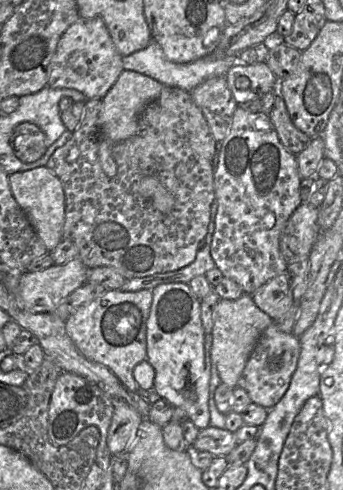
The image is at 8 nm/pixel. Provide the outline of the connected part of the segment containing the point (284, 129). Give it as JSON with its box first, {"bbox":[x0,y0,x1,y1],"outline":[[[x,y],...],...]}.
{"bbox":[268,97,311,155],"outline":[[[281,97],[275,98],[268,116],[278,135],[280,143],[289,153],[297,155],[310,143],[311,139],[292,123]]]}

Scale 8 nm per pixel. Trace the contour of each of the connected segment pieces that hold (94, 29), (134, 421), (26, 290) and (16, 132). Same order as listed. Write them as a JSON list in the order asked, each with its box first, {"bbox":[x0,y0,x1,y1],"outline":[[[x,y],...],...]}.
[{"bbox":[46,17,124,99],"outline":[[[79,17],[58,42],[48,66],[46,86],[74,89],[86,99],[102,99],[124,70],[121,59],[102,19]]]},{"bbox":[107,400,144,455],"outline":[[[124,400],[114,401],[114,413],[107,438],[112,455],[130,450],[143,420],[144,418]]]},{"bbox":[17,258,88,313],"outline":[[[79,258],[38,272],[25,272],[19,281],[17,305],[32,313],[52,313],[87,282],[88,268]]]},{"bbox":[10,122,47,163],"outline":[[[22,122],[14,128],[10,137],[10,145],[15,156],[24,163],[37,161],[47,149],[44,133],[30,122]]]}]

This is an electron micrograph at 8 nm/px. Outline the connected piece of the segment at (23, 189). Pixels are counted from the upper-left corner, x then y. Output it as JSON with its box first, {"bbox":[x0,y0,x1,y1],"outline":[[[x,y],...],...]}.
{"bbox":[9,166,65,252],"outline":[[[45,166],[15,172],[9,175],[13,197],[26,214],[30,224],[42,240],[48,252],[53,251],[63,239],[65,198],[60,180]]]}

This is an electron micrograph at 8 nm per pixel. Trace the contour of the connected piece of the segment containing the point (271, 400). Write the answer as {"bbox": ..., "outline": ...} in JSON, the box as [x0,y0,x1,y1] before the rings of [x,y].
{"bbox":[237,322,299,410],"outline":[[[273,322],[258,338],[238,379],[237,386],[248,393],[253,403],[268,410],[271,409],[287,391],[297,367],[299,353],[299,337],[292,333],[282,332]]]}

